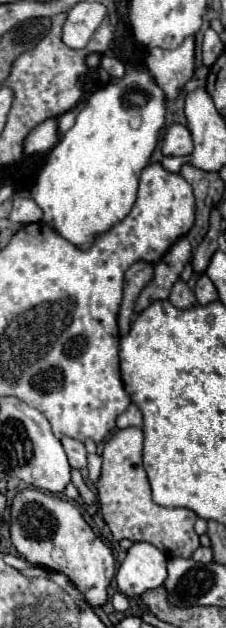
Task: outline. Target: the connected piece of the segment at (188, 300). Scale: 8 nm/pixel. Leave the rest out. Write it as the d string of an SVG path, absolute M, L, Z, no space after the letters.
M179 279L173 289L171 289L171 295L169 295L169 301L179 307L179 309L189 309L191 305L197 305L197 299L193 295L193 291L187 287L187 283L183 279Z

